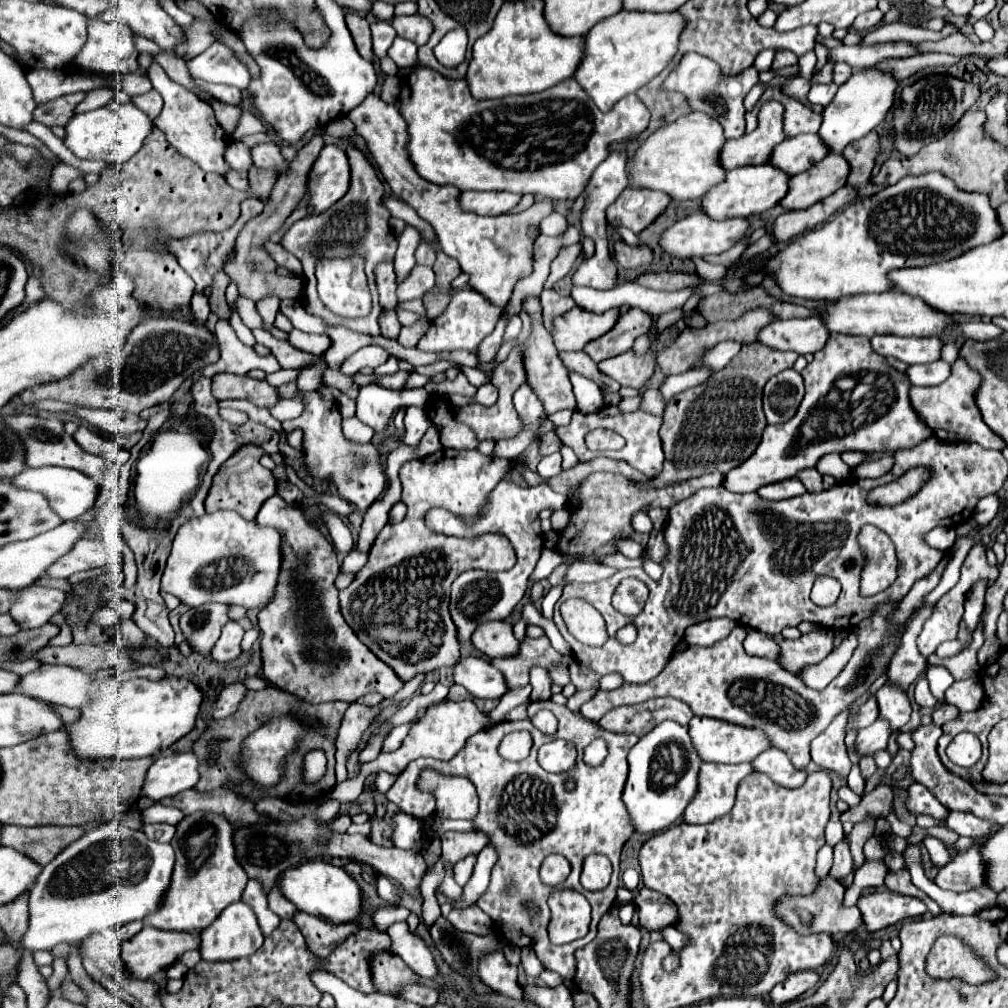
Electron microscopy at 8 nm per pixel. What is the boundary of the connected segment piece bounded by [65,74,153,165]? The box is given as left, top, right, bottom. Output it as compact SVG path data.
M117 74L117 81L112 86L116 91L116 101L109 101L105 107L99 107L99 109L87 111L87 113L73 115L73 119L65 127L65 131L67 131L65 145L81 159L101 159L107 163L123 165L143 147L145 137L153 129L153 121L147 117L147 113L143 113L133 103L128 102L121 105L123 104L122 94L127 94L120 87L119 76L120 74Z

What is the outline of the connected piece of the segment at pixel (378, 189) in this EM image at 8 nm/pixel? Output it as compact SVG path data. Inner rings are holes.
M353 145L347 147L347 157L351 163L351 187L347 191L347 195L343 199L339 199L335 205L331 205L327 211L317 213L317 215L309 215L301 221L297 221L285 235L281 245L291 251L295 257L299 257L299 261L303 263L303 275L305 275L305 301L307 301L307 311L313 315L323 317L329 325L345 325L353 331L359 333L367 333L377 337L379 335L379 315L381 315L381 307L377 303L377 289L375 289L375 275L373 269L377 263L381 261L391 261L395 257L397 251L397 237L391 233L389 229L389 217L387 211L383 211L383 205L379 203L379 199L383 197L383 185L377 177L375 167L369 163L369 159ZM351 251L363 251L365 259L367 259L367 281L369 281L369 289L373 295L373 307L371 307L371 315L361 317L361 319L347 319L347 317L337 317L331 311L327 311L327 307L323 307L319 295L317 295L317 283L315 283L315 257L319 255L351 255Z

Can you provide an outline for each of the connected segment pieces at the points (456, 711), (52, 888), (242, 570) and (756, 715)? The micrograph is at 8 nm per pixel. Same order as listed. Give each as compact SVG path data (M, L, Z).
M441 701L437 705L431 705L427 707L423 719L417 721L409 729L401 747L391 753L381 753L375 761L363 765L363 775L375 773L375 771L387 771L387 773L399 775L411 761L419 757L433 757L433 759L449 761L465 747L465 741L471 735L475 735L477 731L483 731L487 725L489 725L489 715L479 711L473 701Z
M103 827L99 831L87 831L83 839L77 839L67 847L67 851L61 851L49 865L43 867L39 879L31 887L29 893L29 929L19 943L23 949L39 951L47 949L51 951L59 943L81 943L93 933L115 929L125 923L143 919L163 905L165 891L171 883L171 873L175 865L175 851L167 843L155 843L145 837L141 829L129 829L129 827L117 827L117 831L111 831L109 827Z
M235 511L205 513L203 517L189 519L179 527L173 539L173 551L167 559L167 567L161 579L161 591L175 595L187 607L199 607L203 603L227 603L243 605L247 609L261 609L271 601L271 591L275 591L275 577L279 575L279 533L273 527L259 527L255 521L247 523Z
M895 603L879 607L879 611L875 611L871 619L865 619L855 629L859 635L859 647L855 649L843 671L837 675L837 679L833 679L833 683L823 691L809 689L799 677L783 671L777 661L747 655L743 649L747 629L737 625L727 639L711 647L691 645L683 653L677 653L667 663L667 667L649 683L623 683L613 691L597 691L593 699L581 705L581 713L591 721L599 721L607 711L621 705L637 705L641 701L657 697L675 697L687 703L695 715L707 715L745 727L761 727L769 735L771 743L789 755L795 767L805 769L811 761L811 739L823 733L839 711L849 709L849 705L863 695L869 683L873 683L887 671L887 665L899 647L899 641L895 641L893 637L899 627L889 627L887 623L887 615L893 607Z

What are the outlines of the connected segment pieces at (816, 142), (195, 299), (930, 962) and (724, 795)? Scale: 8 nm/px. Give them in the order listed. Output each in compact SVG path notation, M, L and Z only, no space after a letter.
M797 135L779 143L779 147L773 151L771 165L787 171L787 175L797 175L825 159L829 153L831 149L819 135Z
M194 294L191 299L194 324L205 323L211 312L210 304L205 295Z
M943 937L927 955L927 973L935 979L963 979L967 983L983 983L991 979L985 963L955 937Z
M703 763L699 771L699 795L683 813L685 823L711 823L731 811L735 803L737 785L755 769L751 763L719 765Z

